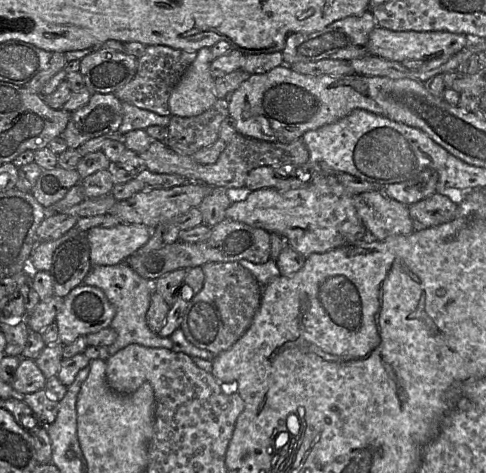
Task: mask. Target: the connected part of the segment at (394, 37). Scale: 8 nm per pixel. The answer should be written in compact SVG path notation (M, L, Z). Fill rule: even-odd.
M377 27L370 33L367 48L369 55L384 58L390 61L403 63L406 60L420 60L430 62L435 60L447 60L452 55L460 52L468 43L465 34L451 33L447 31L391 31Z

